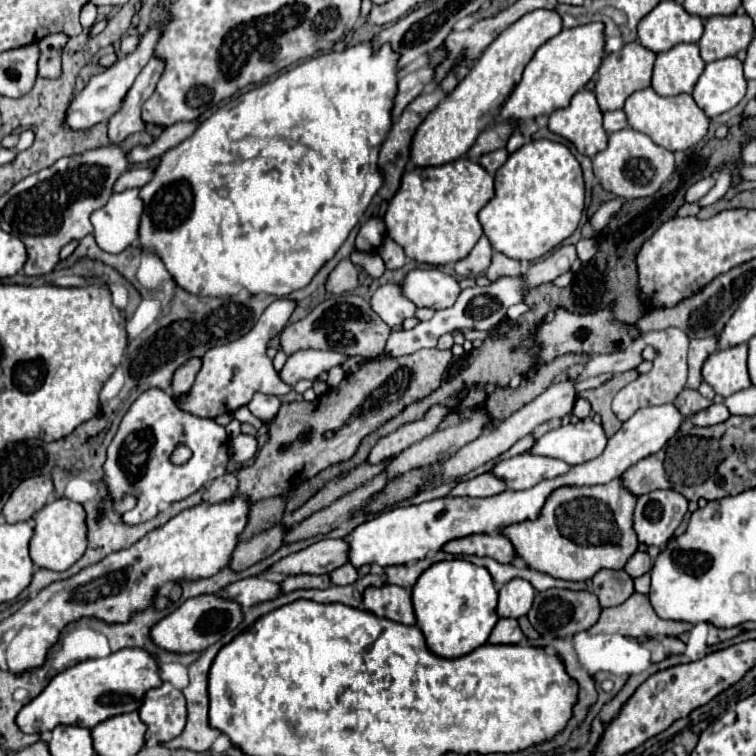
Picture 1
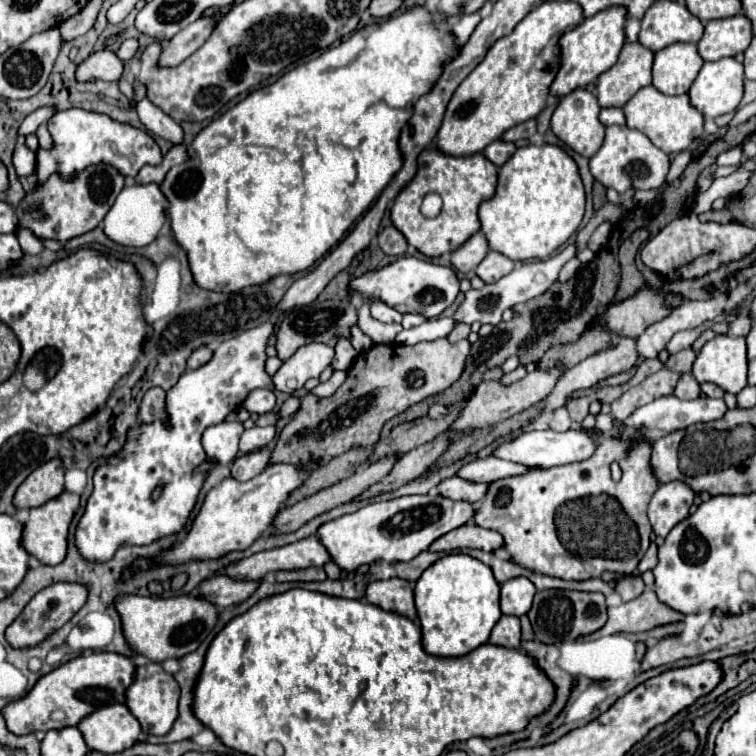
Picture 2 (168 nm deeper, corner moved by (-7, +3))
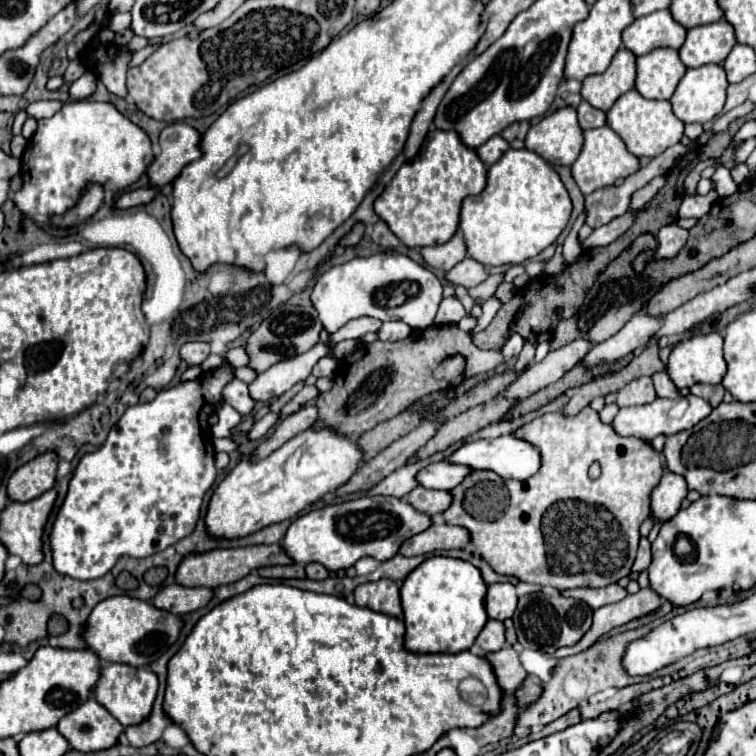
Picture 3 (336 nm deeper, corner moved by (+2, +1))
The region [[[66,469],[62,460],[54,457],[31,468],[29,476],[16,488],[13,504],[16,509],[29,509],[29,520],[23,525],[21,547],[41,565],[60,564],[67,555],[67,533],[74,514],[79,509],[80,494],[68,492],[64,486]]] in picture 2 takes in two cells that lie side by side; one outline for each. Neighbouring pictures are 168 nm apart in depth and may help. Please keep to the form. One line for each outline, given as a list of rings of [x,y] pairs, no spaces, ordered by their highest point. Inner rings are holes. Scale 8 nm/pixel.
[[[54,457],[31,468],[29,476],[16,488],[13,504],[16,509],[31,509],[43,506],[65,489],[66,469],[62,460]]]
[[[63,490],[59,496],[45,502],[43,506],[29,509],[29,520],[23,525],[21,547],[34,556],[41,565],[60,564],[67,555],[67,533],[74,514],[79,509],[80,494]]]

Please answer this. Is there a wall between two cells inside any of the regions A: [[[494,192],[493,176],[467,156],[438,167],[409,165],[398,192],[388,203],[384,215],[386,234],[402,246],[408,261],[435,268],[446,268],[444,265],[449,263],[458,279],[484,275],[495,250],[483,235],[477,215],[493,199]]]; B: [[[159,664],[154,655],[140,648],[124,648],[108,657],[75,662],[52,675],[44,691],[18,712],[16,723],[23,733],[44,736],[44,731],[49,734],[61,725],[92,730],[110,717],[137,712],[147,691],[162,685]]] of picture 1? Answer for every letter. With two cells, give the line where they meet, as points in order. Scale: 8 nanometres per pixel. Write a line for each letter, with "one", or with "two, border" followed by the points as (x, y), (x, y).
A: two, border (482, 233), (469, 252), (451, 266)
B: one

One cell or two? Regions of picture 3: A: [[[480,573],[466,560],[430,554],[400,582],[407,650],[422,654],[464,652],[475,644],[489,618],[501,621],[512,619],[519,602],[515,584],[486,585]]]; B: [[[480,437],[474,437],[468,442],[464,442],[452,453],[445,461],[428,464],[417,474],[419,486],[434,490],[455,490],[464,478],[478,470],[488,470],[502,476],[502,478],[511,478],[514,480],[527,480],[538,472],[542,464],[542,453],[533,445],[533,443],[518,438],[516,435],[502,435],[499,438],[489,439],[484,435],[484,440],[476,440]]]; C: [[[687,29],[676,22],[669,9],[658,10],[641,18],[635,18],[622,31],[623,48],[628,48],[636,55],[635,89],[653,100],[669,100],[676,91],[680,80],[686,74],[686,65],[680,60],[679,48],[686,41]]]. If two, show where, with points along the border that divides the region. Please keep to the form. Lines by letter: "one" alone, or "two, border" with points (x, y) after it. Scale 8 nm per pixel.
A: two, border (487, 585), (484, 604), (485, 611), (489, 617)
B: two, border (445, 460), (451, 463), (470, 465), (475, 470)
C: two, border (678, 50), (667, 46), (656, 47), (636, 57)

